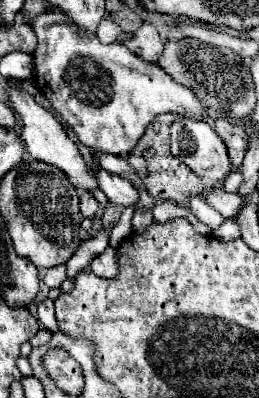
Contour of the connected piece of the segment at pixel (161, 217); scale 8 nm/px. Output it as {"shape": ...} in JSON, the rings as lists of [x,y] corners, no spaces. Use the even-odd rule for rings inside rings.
{"shape":[[[162,202],[162,204],[154,206],[154,222],[166,224],[166,222],[172,222],[174,218],[186,218],[194,226],[194,230],[198,234],[206,234],[206,236],[210,234],[210,228],[206,224],[202,224],[188,208],[182,208],[182,206],[174,204],[174,202]]]}

